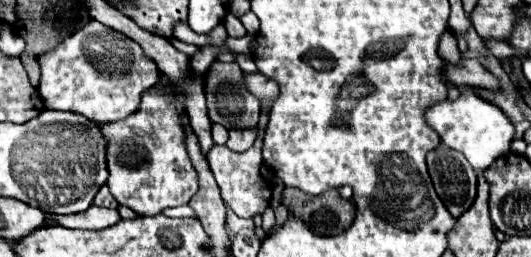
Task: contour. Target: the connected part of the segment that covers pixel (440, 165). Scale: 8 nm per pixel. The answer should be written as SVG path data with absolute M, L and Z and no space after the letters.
M439 146L427 154L433 186L453 218L471 208L477 196L477 174L461 152Z

